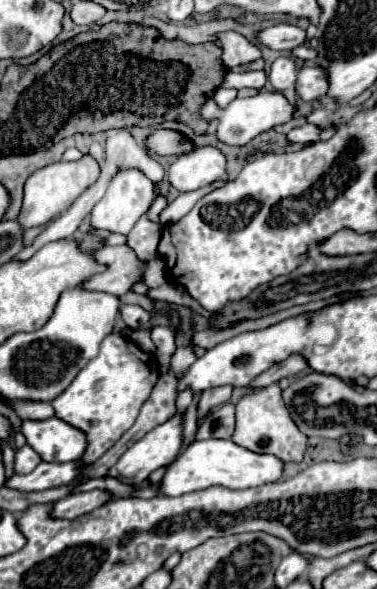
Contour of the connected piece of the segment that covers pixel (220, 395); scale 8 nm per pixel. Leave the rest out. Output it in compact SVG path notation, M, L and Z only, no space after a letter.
M215 387L211 391L203 391L203 395L197 403L197 423L201 425L213 407L227 403L231 397L231 391L233 391L233 387Z

